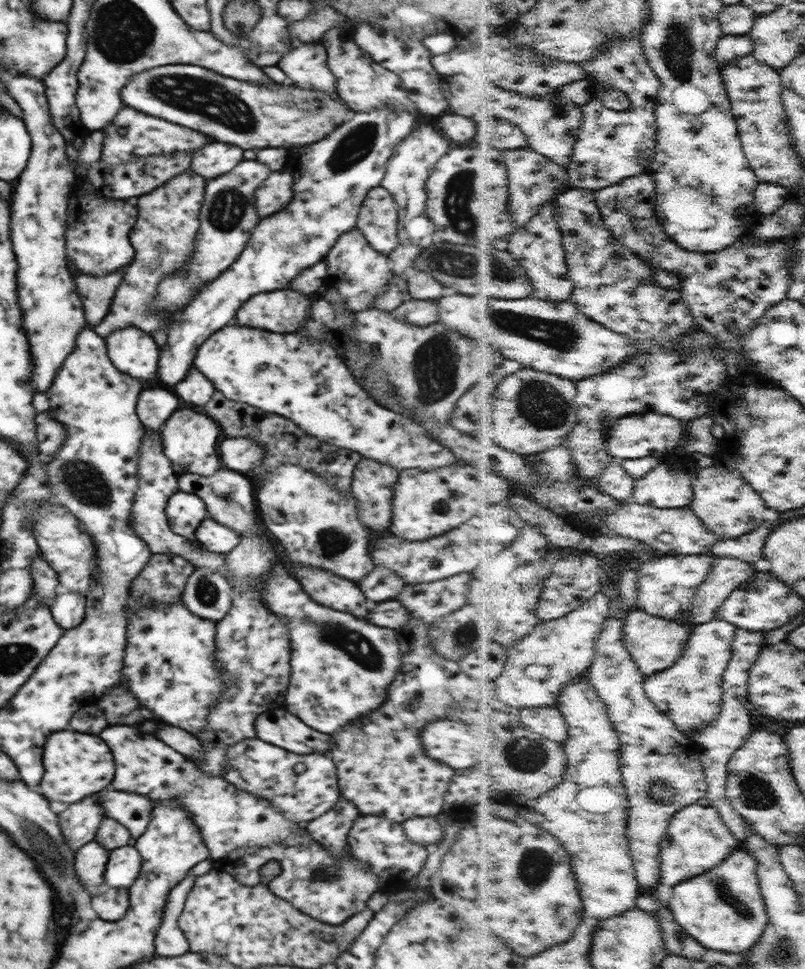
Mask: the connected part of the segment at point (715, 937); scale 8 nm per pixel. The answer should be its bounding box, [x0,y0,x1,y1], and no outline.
[670,849,770,953]

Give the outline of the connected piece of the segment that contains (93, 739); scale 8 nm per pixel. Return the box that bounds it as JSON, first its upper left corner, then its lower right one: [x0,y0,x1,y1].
[40,732,114,802]

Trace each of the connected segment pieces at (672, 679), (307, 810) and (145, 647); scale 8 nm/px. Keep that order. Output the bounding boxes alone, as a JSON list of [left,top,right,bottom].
[[646,619,739,740],[221,738,341,824],[122,594,225,735]]

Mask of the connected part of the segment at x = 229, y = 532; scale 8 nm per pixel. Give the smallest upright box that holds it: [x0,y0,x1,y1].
[195,517,241,554]

